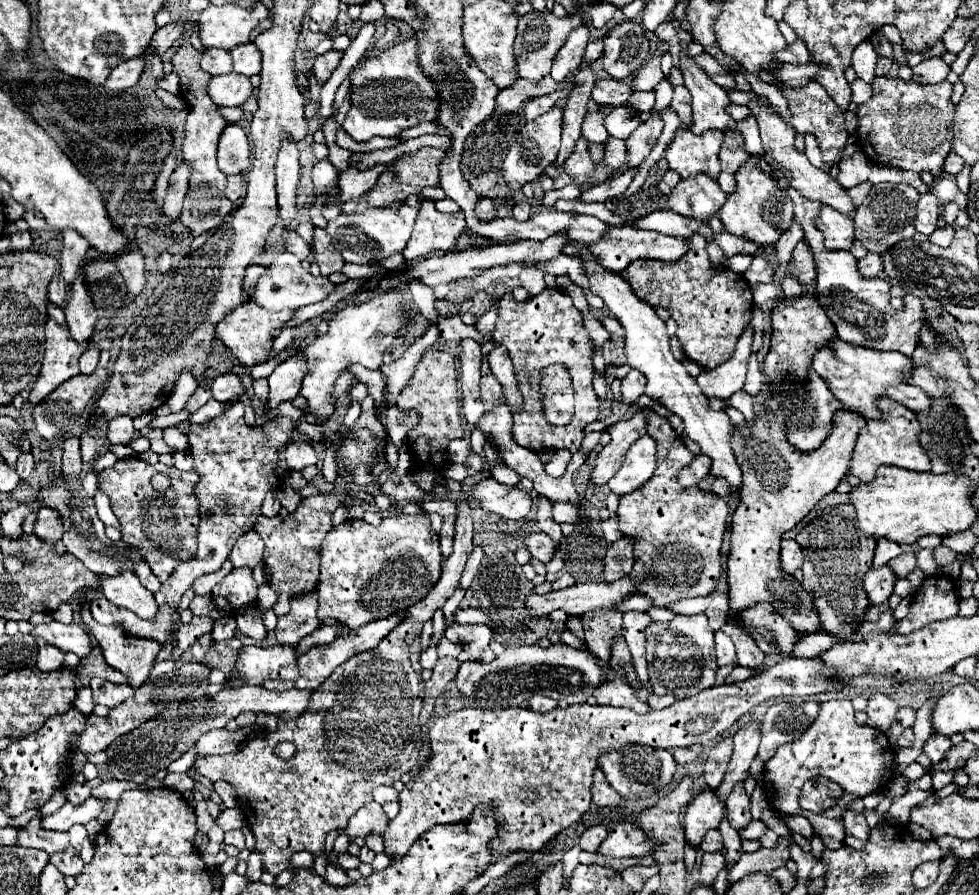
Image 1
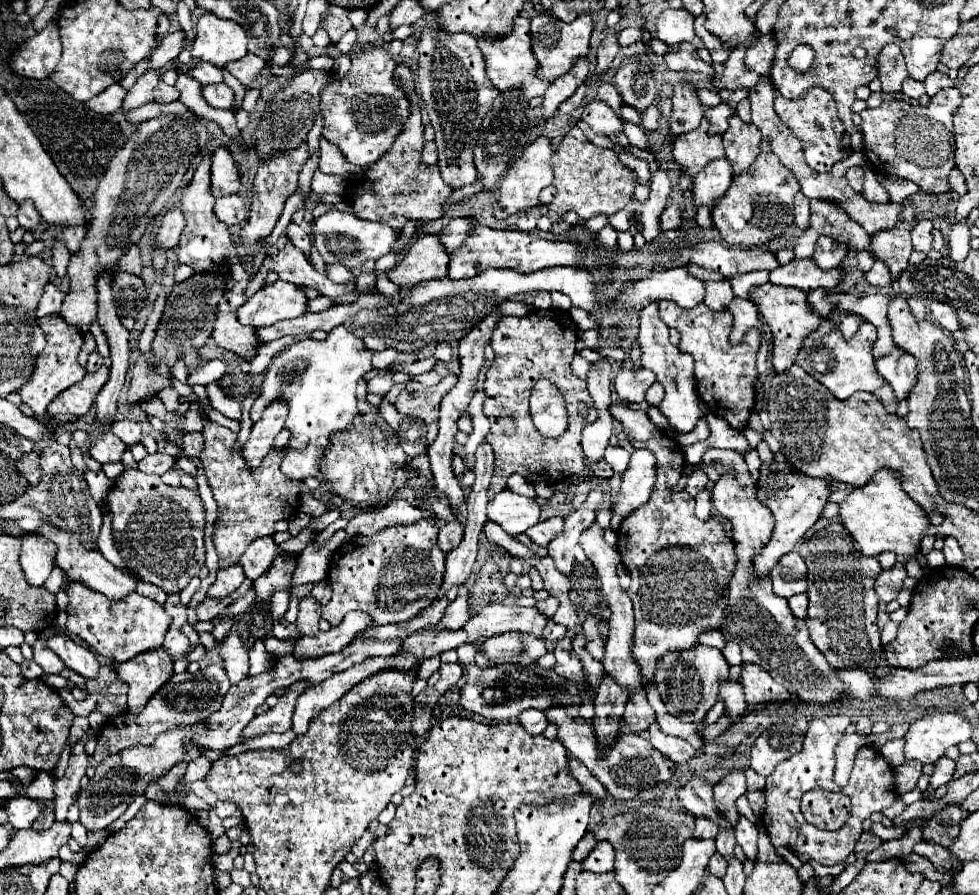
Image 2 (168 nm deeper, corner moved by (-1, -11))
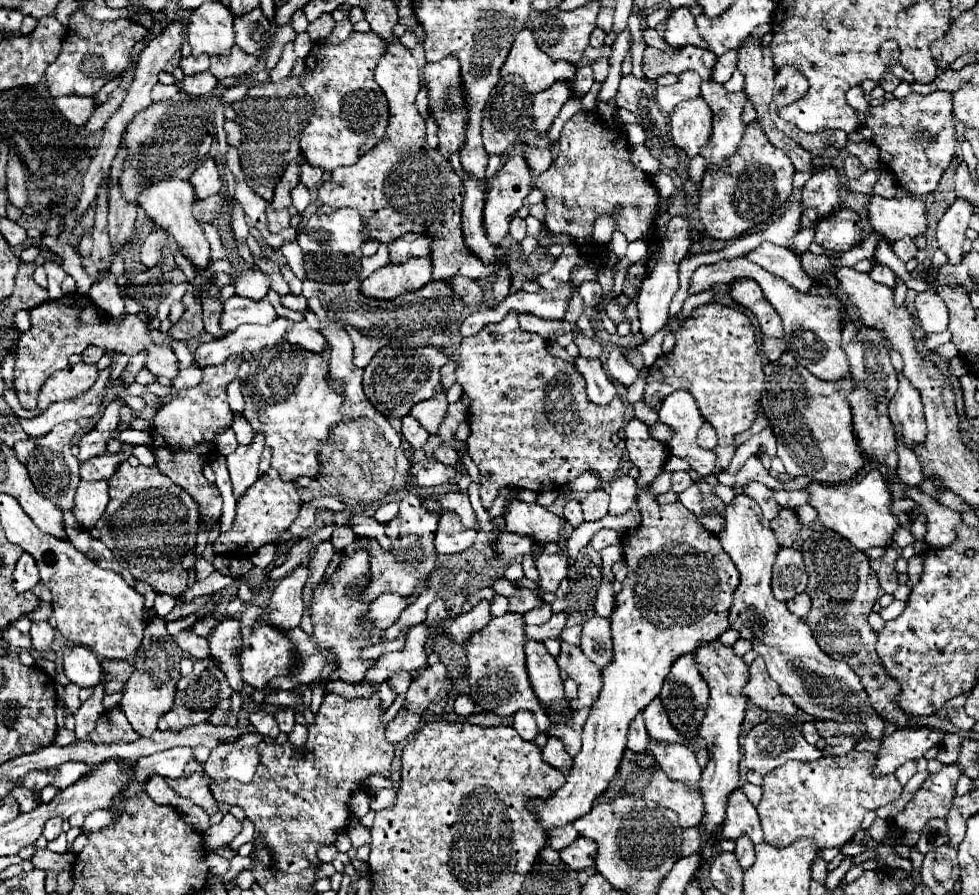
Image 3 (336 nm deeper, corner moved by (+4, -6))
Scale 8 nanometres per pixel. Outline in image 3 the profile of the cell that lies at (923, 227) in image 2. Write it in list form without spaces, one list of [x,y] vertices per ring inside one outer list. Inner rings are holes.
[[[901,238],[897,242],[893,242],[893,252],[897,254],[899,260],[903,262],[909,262],[915,258],[917,254],[917,246],[915,246],[915,240],[913,238]]]

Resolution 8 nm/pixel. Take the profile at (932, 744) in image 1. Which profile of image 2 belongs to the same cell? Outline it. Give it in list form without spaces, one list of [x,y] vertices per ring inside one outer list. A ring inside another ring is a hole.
[[[940,757],[934,763],[934,773],[930,777],[930,789],[924,793],[924,799],[930,799],[930,793],[934,789],[938,789],[940,785],[946,785],[952,779],[952,773],[954,773],[954,761],[948,757]]]

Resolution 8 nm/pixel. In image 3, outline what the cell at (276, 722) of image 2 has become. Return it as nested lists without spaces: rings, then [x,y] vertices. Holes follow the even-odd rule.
[[[287,708],[287,710],[283,710],[283,712],[277,712],[277,714],[275,714],[275,720],[277,720],[281,732],[291,734],[291,730],[293,730],[293,726],[295,726],[295,712]]]

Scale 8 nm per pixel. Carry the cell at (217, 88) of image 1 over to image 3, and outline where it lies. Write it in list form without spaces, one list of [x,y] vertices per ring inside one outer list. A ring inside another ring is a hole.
[[[209,72],[185,76],[183,80],[183,92],[193,94],[193,96],[207,96],[215,90],[215,86],[217,86],[217,78],[213,78],[213,74]]]

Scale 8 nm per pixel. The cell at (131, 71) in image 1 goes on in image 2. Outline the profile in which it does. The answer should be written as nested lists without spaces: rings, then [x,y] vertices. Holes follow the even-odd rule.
[[[112,83],[106,91],[102,91],[102,95],[86,101],[86,107],[90,107],[94,113],[114,113],[122,107],[126,93],[128,91],[120,83]]]

